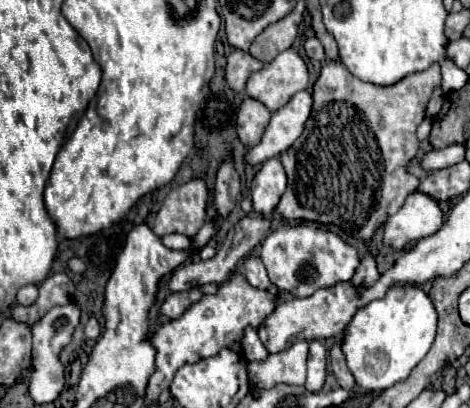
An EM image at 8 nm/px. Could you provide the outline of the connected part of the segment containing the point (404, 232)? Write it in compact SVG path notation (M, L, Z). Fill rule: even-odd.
M410 193L404 205L386 219L384 243L392 249L404 249L422 237L436 233L444 225L444 213L438 201L426 193Z

